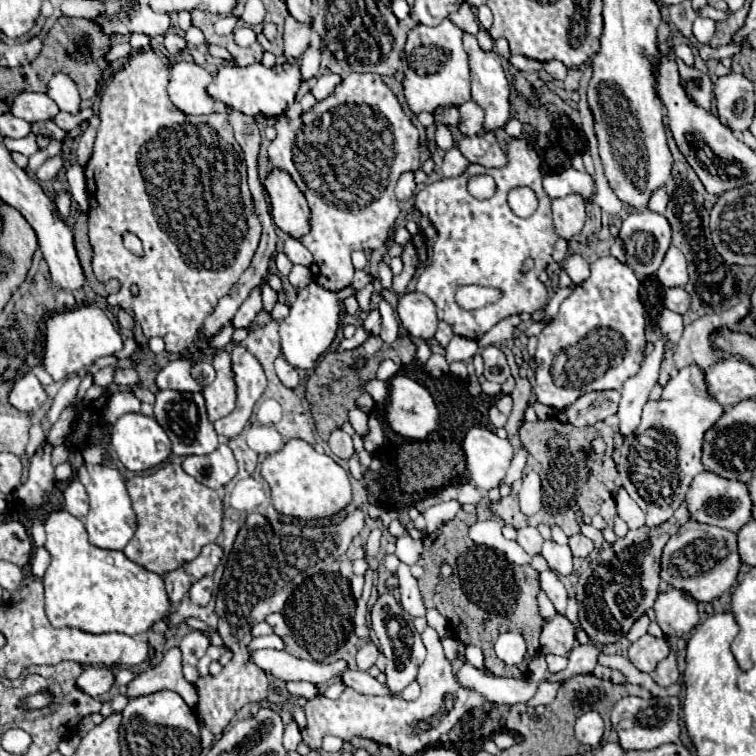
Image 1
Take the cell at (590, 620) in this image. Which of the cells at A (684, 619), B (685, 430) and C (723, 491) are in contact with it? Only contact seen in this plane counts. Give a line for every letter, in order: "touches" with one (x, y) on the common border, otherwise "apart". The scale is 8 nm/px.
A: touches (658, 596)
B: touches (666, 520)
C: touches (687, 509)

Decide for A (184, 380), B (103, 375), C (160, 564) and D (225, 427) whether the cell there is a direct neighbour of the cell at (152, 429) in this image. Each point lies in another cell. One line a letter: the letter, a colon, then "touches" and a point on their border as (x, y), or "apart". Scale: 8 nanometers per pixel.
A: apart
B: apart
C: touches (152, 468)
D: apart

